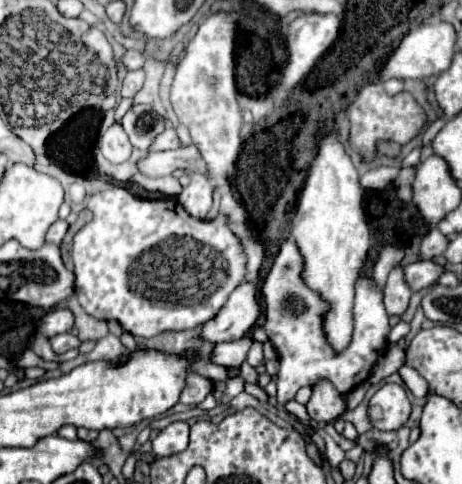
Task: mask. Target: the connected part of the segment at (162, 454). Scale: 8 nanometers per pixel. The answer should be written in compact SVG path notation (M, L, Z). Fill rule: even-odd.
M173 422L167 428L163 428L153 438L151 444L153 444L151 454L153 454L155 460L173 456L173 454L187 448L187 444L189 444L189 426L185 422Z

